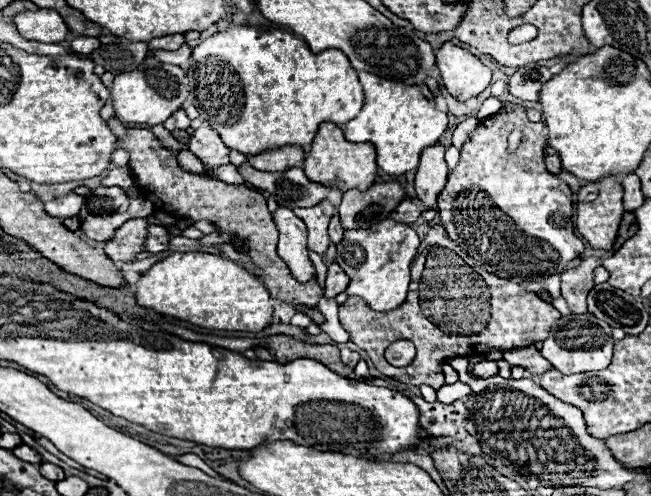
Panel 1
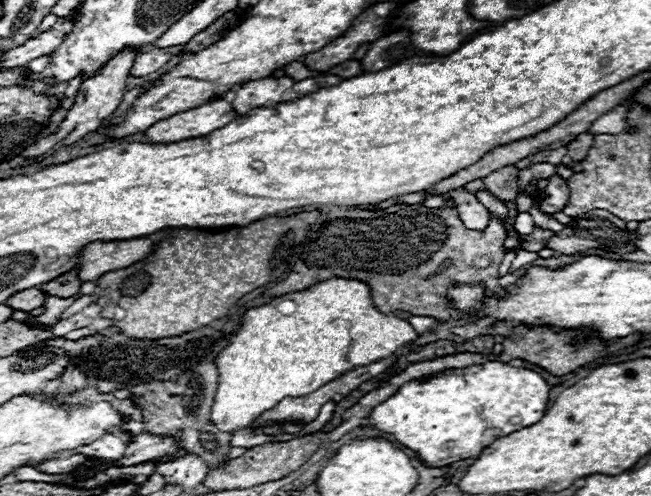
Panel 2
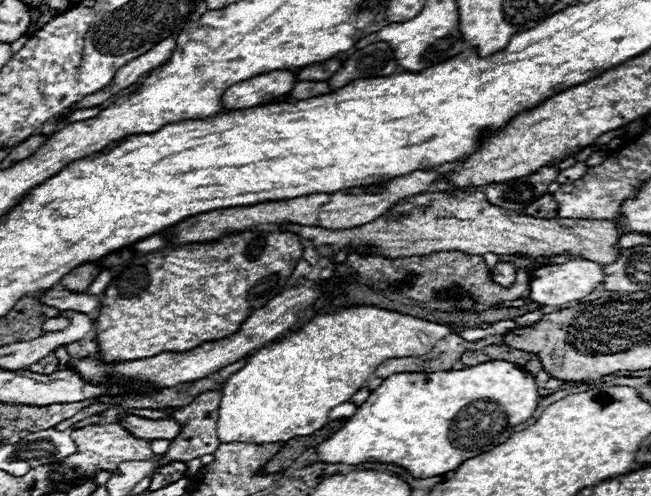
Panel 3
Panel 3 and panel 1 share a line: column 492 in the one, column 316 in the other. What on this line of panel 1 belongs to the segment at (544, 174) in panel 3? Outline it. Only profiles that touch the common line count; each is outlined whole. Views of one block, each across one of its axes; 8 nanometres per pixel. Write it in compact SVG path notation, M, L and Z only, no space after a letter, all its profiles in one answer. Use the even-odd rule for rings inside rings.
M250 164L238 166L246 182L256 188L264 188L272 196L280 196L280 206L286 208L310 208L328 198L330 188L306 178L302 168L290 168L284 172L260 172Z

